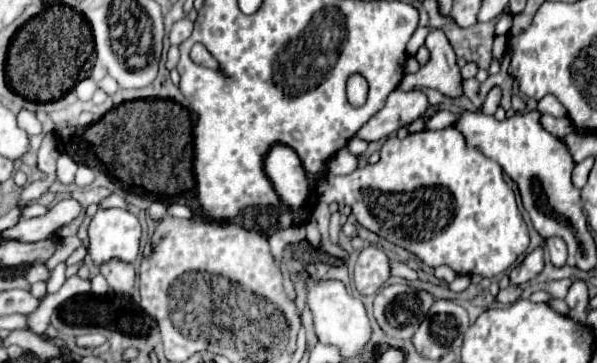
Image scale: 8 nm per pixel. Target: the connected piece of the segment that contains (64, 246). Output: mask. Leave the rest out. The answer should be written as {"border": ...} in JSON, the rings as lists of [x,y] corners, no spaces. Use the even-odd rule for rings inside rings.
{"border":[[[65,237],[65,239],[59,239],[59,243],[57,243],[57,251],[55,251],[55,255],[45,263],[49,269],[55,269],[55,265],[59,265],[59,263],[63,263],[77,247],[81,247],[83,245],[83,241],[79,239],[79,237]]]}

